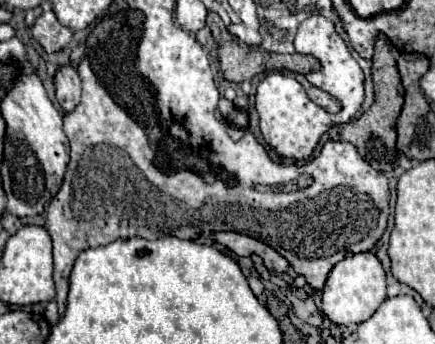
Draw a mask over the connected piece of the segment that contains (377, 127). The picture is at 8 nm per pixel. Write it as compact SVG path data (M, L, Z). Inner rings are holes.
M377 35L375 39L375 55L373 55L373 87L375 87L375 103L359 117L345 125L337 125L337 139L349 141L357 147L359 155L375 169L379 171L391 171L397 167L397 149L395 149L395 123L403 107L403 85L397 73L397 55L399 51L391 45L391 41L385 35Z

